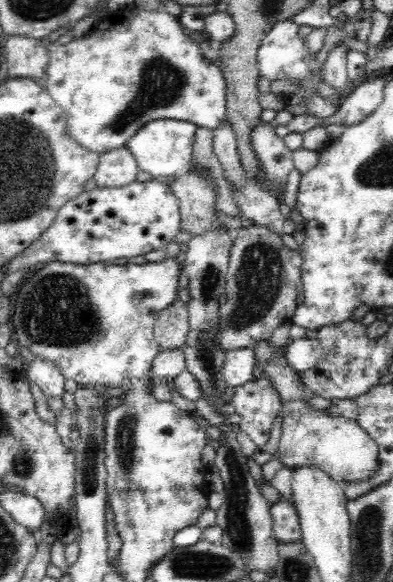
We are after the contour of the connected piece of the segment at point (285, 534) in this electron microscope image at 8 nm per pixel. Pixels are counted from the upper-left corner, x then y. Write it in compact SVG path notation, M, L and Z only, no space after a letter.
M281 499L279 503L275 503L270 508L273 515L273 534L278 542L300 542L302 540L302 532L298 511L292 503Z

